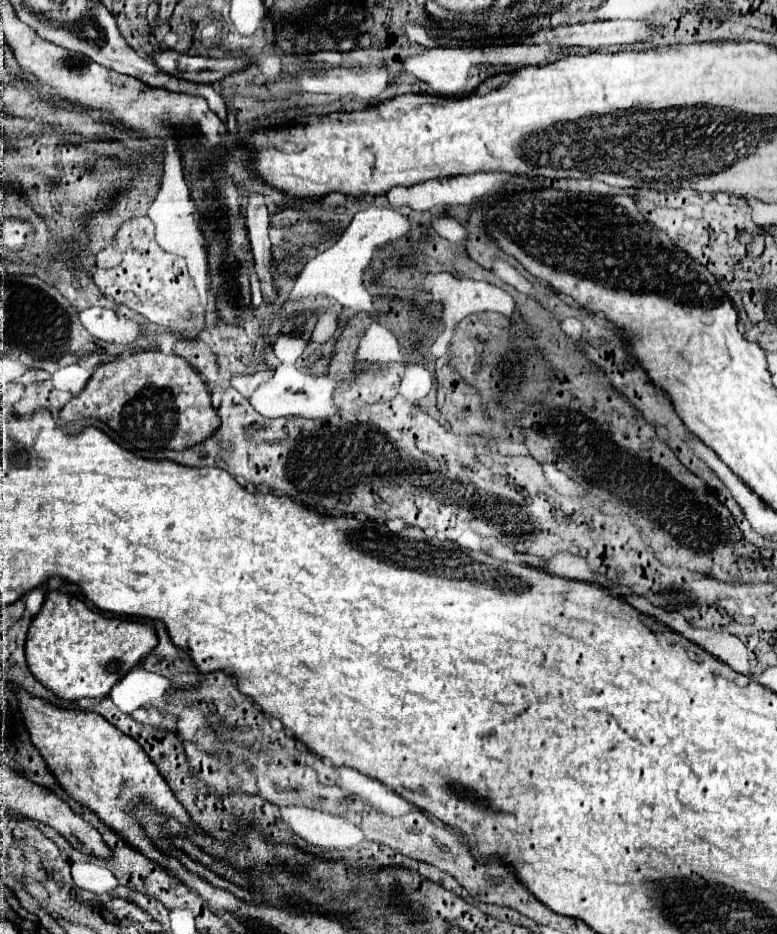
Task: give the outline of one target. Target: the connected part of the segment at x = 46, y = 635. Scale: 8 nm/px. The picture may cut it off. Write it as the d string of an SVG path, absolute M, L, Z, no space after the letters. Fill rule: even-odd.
M50 591L40 613L32 619L26 639L28 669L46 689L66 701L82 697L106 697L110 689L136 667L154 647L158 637L152 625L92 613L86 603L62 591Z

